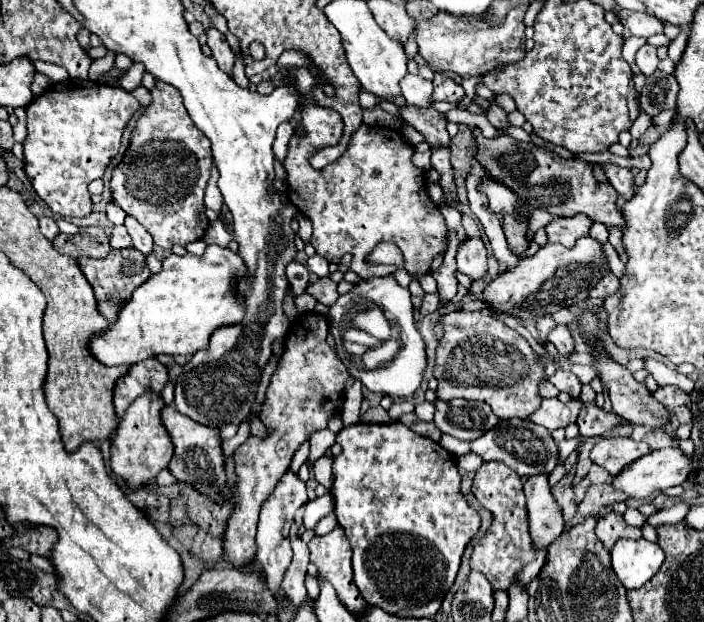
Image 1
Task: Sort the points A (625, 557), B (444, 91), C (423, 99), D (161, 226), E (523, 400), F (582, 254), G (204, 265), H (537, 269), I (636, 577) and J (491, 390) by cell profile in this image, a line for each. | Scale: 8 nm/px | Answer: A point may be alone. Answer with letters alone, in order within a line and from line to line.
A I
B
C
D
E J
F H
G

